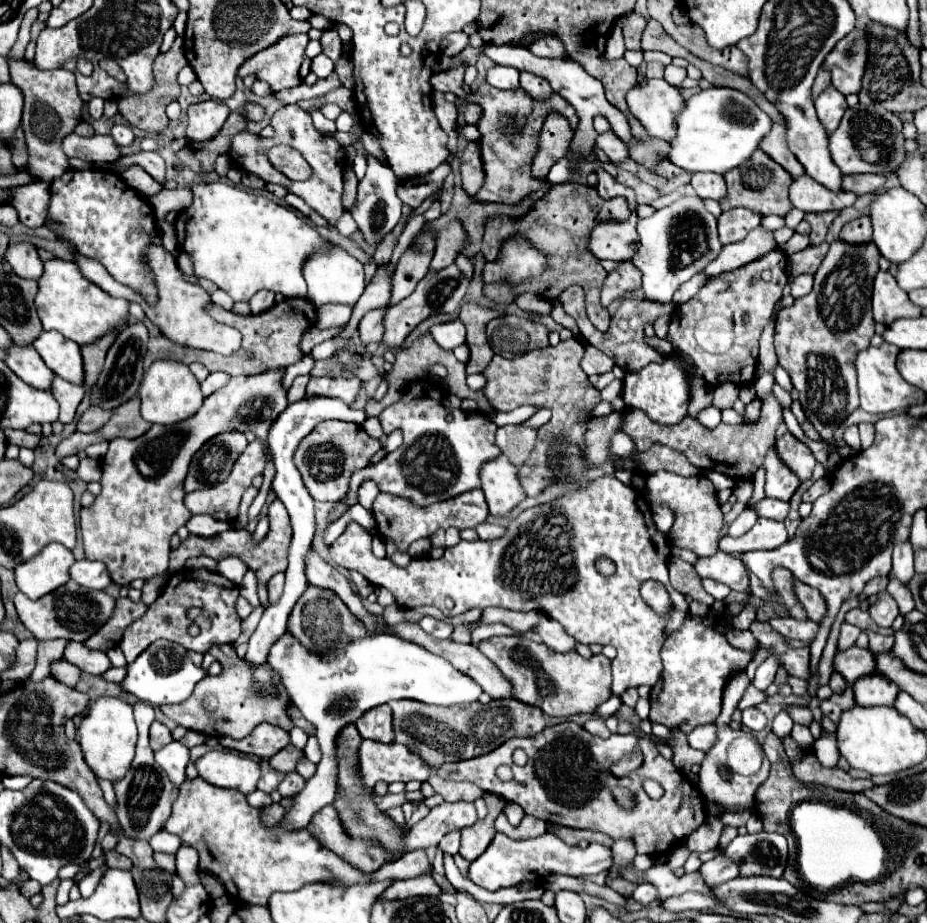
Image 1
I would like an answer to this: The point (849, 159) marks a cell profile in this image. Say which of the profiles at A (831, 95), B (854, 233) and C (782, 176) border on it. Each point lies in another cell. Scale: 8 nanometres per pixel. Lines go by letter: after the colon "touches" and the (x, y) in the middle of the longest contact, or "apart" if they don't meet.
A: touches (840, 121)
B: apart
C: apart

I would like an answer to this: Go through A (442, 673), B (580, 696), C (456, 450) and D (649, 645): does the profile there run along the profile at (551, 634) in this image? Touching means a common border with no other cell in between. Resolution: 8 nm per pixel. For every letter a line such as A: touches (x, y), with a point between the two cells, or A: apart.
A: apart
B: touches (554, 650)
C: apart
D: touches (572, 636)

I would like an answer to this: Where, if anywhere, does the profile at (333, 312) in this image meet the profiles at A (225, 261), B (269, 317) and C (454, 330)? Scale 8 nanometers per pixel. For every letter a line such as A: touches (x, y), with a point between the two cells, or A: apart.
A: apart
B: touches (315, 316)
C: apart

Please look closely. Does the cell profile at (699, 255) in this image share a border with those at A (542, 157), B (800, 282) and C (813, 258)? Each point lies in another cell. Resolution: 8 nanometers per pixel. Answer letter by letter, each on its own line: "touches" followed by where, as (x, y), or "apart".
A: apart
B: apart
C: apart

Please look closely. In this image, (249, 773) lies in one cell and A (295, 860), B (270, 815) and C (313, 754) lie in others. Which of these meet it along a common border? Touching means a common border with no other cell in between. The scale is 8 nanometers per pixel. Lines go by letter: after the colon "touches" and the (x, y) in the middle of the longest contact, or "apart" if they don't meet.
A: touches (221, 786)
B: apart
C: apart

